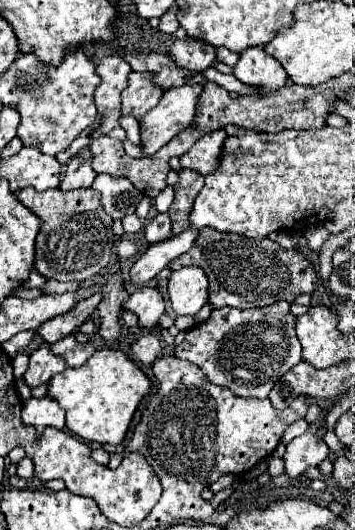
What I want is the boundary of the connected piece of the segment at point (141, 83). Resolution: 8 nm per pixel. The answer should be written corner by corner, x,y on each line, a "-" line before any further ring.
139,71
129,73
129,85
121,93
121,97
123,97
121,115
131,115
137,121
141,121
143,115
149,113
159,103
165,89
159,87
153,81
153,77
155,77
155,73
151,73
151,71
149,73
139,73

